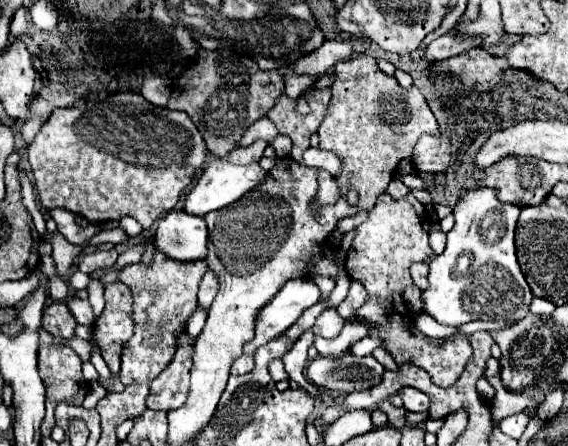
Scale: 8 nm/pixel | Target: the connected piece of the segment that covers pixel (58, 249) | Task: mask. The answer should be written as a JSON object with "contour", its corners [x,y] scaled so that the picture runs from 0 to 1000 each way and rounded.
{"contour":[[[102,518],[95,520],[95,527],[88,527],[88,520],[81,520],[81,531],[77,531],[76,538],[92,545],[92,578],[102,612],[113,612],[113,605],[123,603],[132,576],[136,576],[146,558],[141,552],[123,547]]]}

